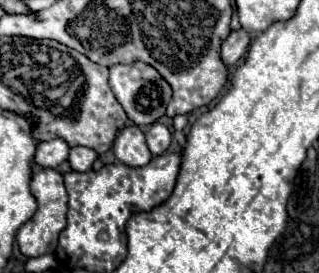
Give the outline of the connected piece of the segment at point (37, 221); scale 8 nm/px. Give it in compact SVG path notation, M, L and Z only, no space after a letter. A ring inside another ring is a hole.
M41 169L41 171L37 171L33 175L33 179L31 179L31 191L33 191L33 195L37 199L37 211L17 231L17 243L19 243L19 249L21 249L23 255L41 257L41 255L47 255L47 253L55 251L57 237L67 225L67 221L65 221L67 191L65 191L65 183L63 183L63 173L59 173L57 169Z

